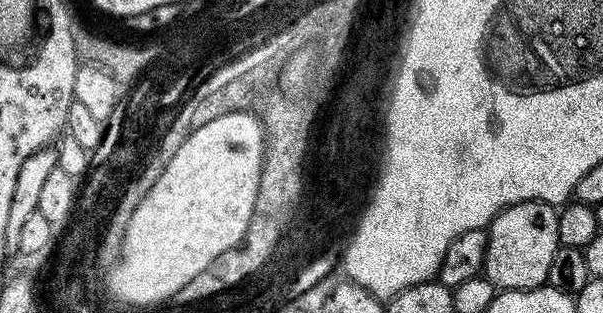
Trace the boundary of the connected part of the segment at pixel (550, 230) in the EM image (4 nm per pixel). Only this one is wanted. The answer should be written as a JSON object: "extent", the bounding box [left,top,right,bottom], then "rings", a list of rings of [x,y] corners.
{"extent":[484,201,562,290],"rings":[[[520,201],[518,205],[508,205],[505,210],[494,217],[488,226],[489,247],[485,253],[484,276],[489,278],[498,290],[507,289],[538,289],[540,285],[546,284],[549,272],[553,266],[553,260],[558,249],[562,248],[559,239],[559,213],[554,206],[545,201]]]}

